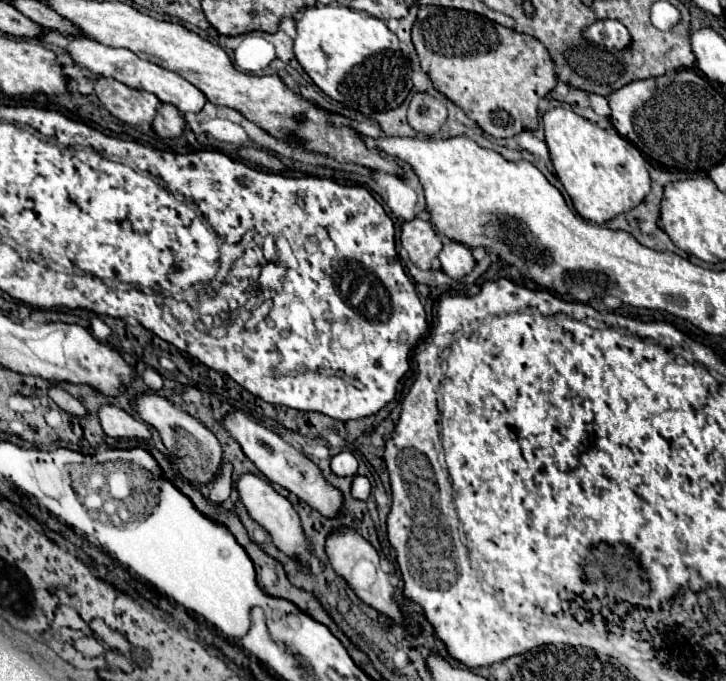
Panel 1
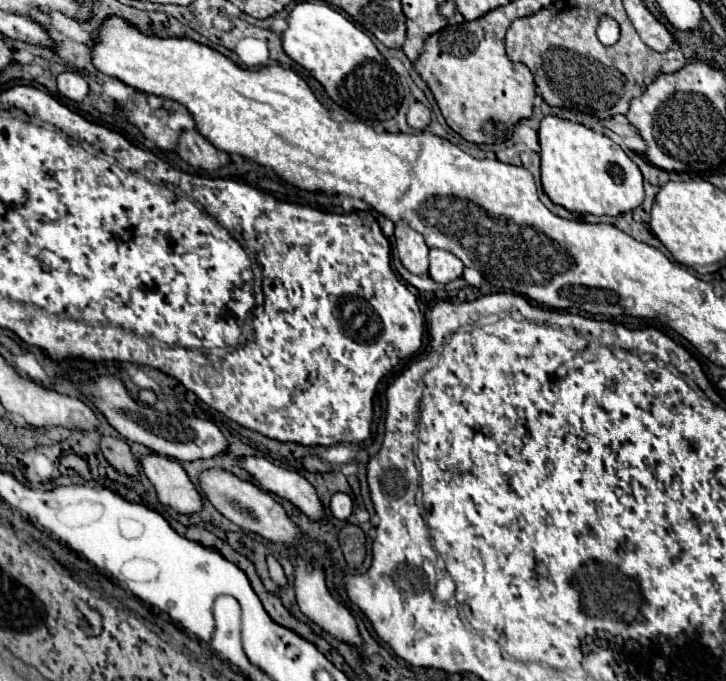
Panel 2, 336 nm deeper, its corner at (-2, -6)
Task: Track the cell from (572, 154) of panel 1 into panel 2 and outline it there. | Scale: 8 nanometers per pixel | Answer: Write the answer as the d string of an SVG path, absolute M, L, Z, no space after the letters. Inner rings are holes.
M544 116L538 128L542 186L548 198L574 214L618 216L632 212L644 200L642 172L610 138L578 122Z

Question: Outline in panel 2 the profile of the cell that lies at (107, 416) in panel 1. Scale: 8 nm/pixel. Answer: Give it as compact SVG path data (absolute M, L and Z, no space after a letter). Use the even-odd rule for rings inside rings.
M152 452L140 458L140 468L156 488L156 494L164 506L170 506L180 514L194 514L202 508L202 496L190 482L180 462Z

